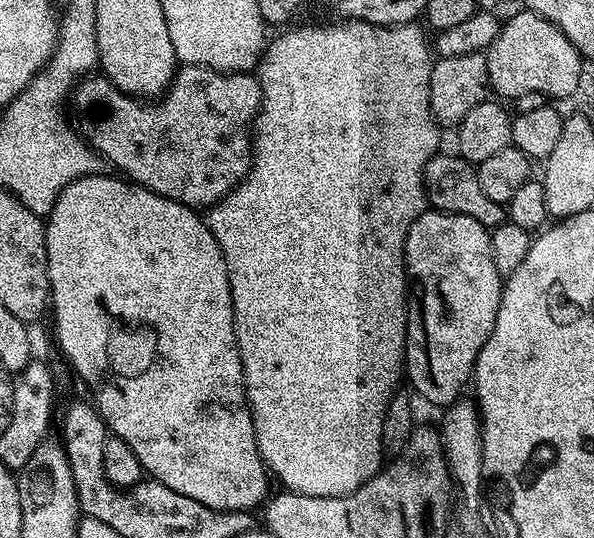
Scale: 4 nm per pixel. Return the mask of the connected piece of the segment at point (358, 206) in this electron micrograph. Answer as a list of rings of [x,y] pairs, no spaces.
[[[347,20],[340,26],[315,26],[312,30],[295,31],[291,28],[280,38],[272,37],[267,43],[267,49],[263,51],[263,59],[257,67],[259,87],[263,93],[263,102],[259,105],[259,113],[253,123],[253,157],[251,159],[251,171],[247,177],[239,183],[235,189],[215,203],[206,211],[205,221],[208,228],[213,232],[221,252],[225,256],[225,264],[229,272],[229,284],[231,285],[231,299],[233,300],[233,312],[235,313],[235,335],[239,345],[239,355],[243,365],[243,387],[247,390],[247,403],[251,406],[251,419],[255,429],[255,439],[259,454],[263,458],[263,464],[272,475],[279,477],[280,487],[286,488],[293,494],[304,494],[314,498],[340,498],[346,494],[352,494],[362,482],[367,481],[369,469],[367,465],[371,462],[371,446],[380,445],[381,420],[385,416],[385,408],[389,404],[391,395],[400,389],[399,378],[405,374],[405,351],[407,349],[407,299],[409,297],[409,279],[407,277],[407,265],[403,262],[403,249],[407,239],[407,230],[421,216],[424,210],[428,209],[427,195],[423,192],[423,169],[429,159],[434,158],[439,146],[440,127],[434,118],[431,117],[431,105],[429,104],[429,80],[431,79],[431,67],[433,65],[433,54],[423,43],[423,34],[418,30],[418,25],[408,24],[405,26],[374,26],[368,22],[358,20]]]

